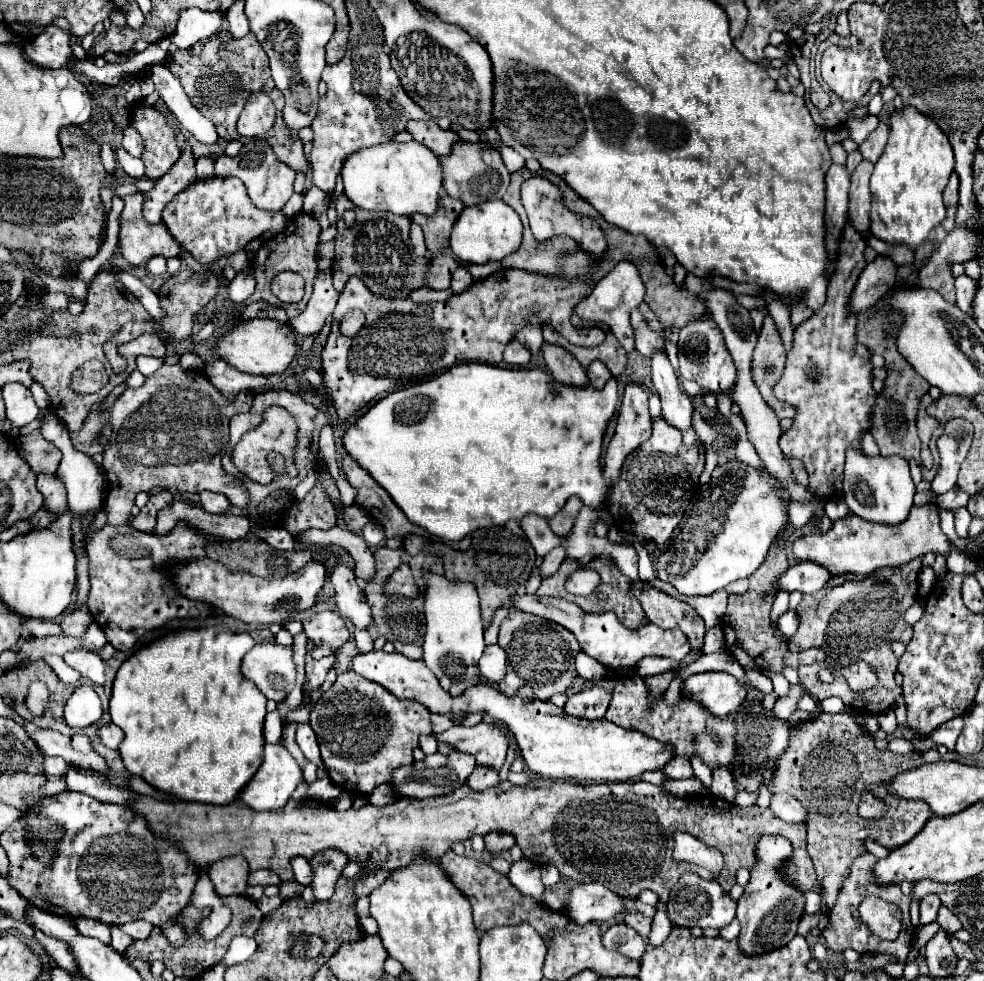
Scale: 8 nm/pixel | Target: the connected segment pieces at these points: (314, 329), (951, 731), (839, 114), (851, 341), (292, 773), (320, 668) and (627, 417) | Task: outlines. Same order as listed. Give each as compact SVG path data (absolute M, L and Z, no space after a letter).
M322 269L316 277L314 293L308 301L306 311L300 317L290 321L292 331L300 337L304 333L320 333L320 329L326 323L326 317L332 315L332 311L336 307L336 301L338 301L338 291L332 285L332 271Z
M956 717L944 725L940 725L938 729L932 731L930 739L936 743L936 745L944 745L948 747L948 751L954 751L954 745L956 745L956 739L962 731L962 717Z
M806 97L806 105L808 105L810 113L812 113L814 123L820 125L820 127L824 127L824 129L832 129L832 127L844 125L844 121L846 121L846 111L852 109L852 103L844 103L842 99L834 99L834 101L830 103L830 107L826 107L824 111L816 109L816 107L808 101L808 97Z
M846 225L840 241L840 259L836 275L832 275L824 307L798 325L792 351L788 353L784 373L774 385L774 395L798 409L794 425L782 433L780 449L786 457L796 457L804 463L810 481L830 483L842 475L844 453L848 447L860 447L858 435L871 427L870 416L876 393L872 389L872 363L866 345L856 341L856 317L848 309L850 293L860 271L866 267L860 233Z
M266 745L262 765L238 797L254 811L280 809L286 805L300 781L302 767L296 759L282 745Z
M308 641L307 644L307 653L306 653L306 658L305 658L305 676L307 679L307 684L308 684L308 689L306 693L303 696L302 703L298 706L297 709L300 709L302 705L306 705L308 703L308 697L310 692L313 691L314 689L319 688L321 684L324 682L326 675L329 671L329 669L332 666L333 662L337 661L337 656L332 654L328 657L325 657L321 660L315 660L311 657L310 651L312 649L312 642Z
M628 385L618 411L614 437L604 457L604 477L614 483L620 477L624 459L650 439L652 421L648 415L648 393L638 385Z

